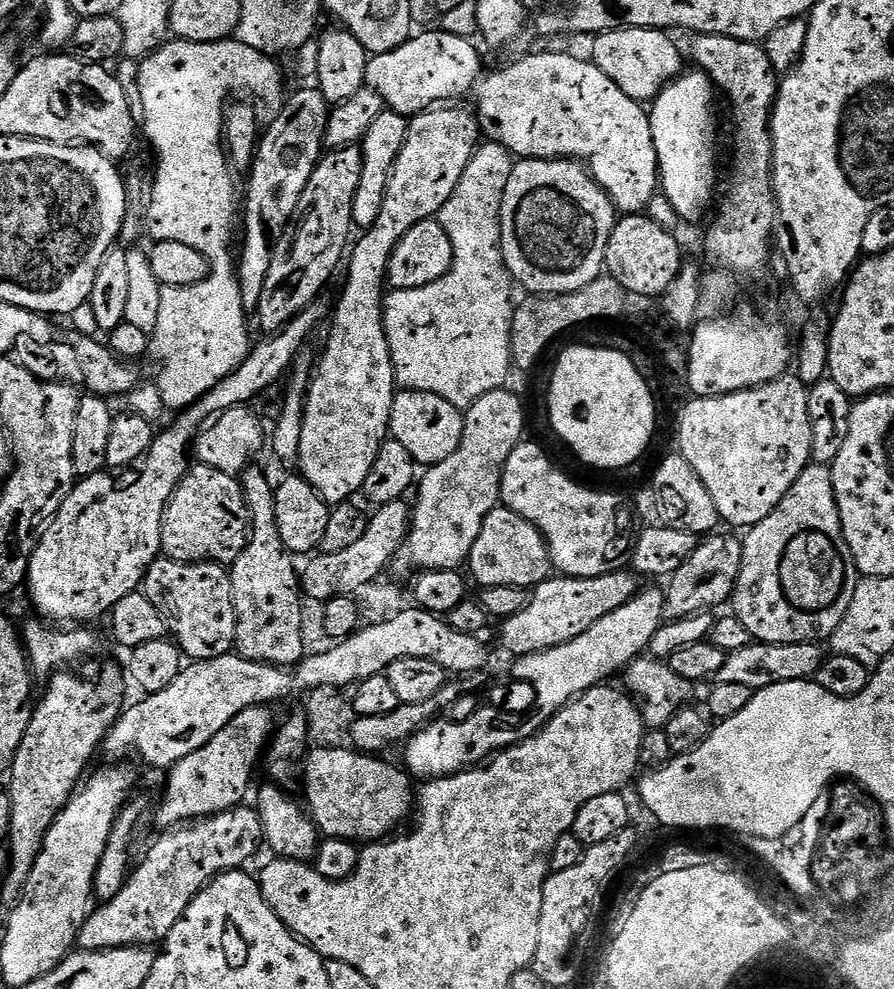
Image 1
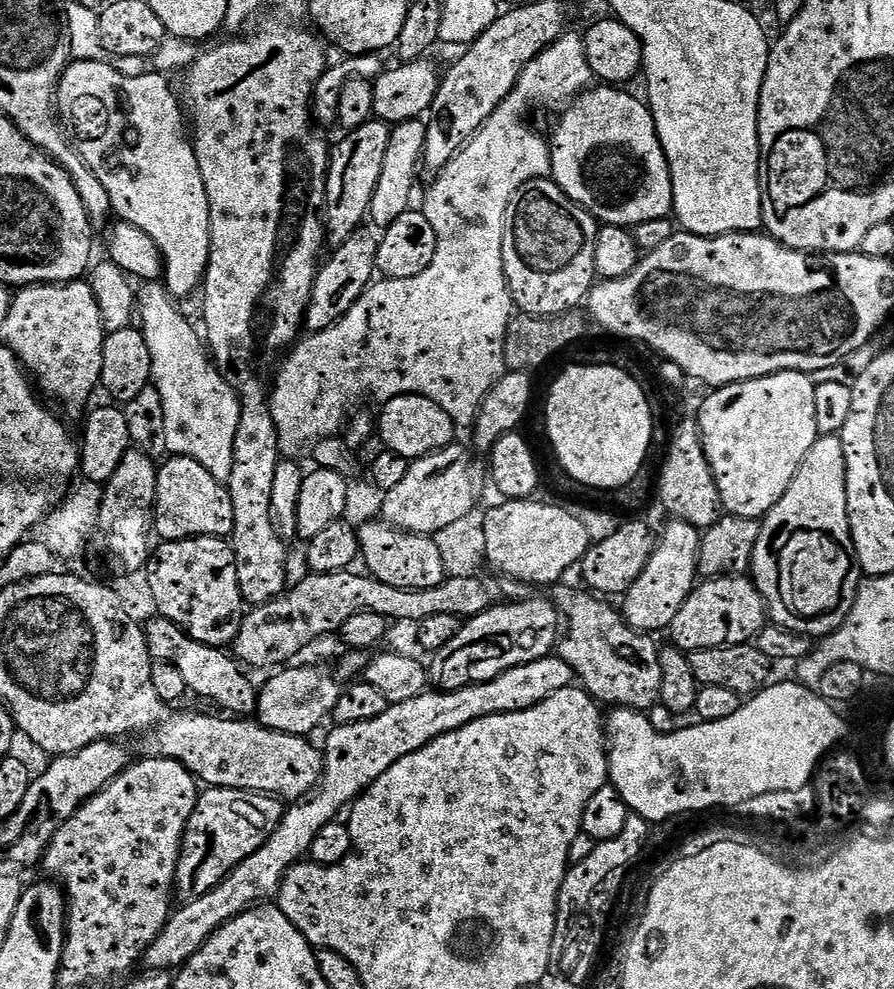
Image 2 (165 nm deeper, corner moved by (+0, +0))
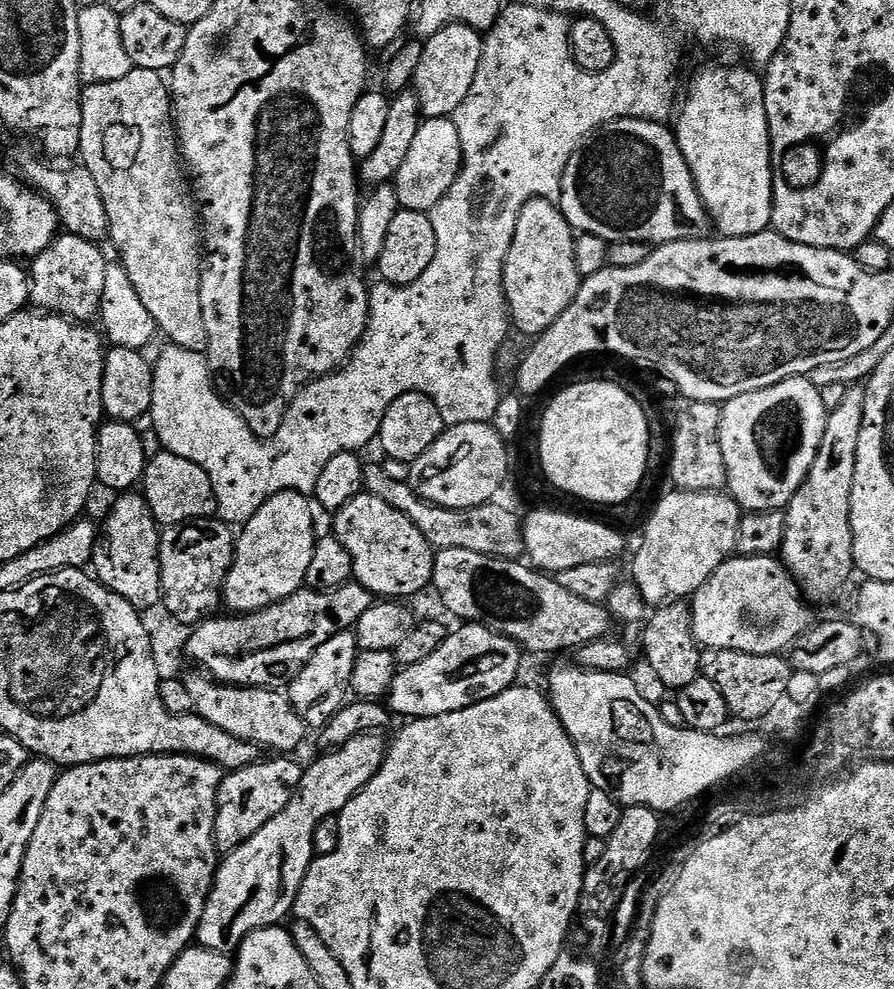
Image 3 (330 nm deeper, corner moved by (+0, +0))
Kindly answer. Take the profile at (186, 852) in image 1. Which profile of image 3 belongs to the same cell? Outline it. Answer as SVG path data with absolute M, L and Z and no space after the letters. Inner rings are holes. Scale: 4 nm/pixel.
M261 758L255 764L229 771L221 779L214 826L216 847L221 853L233 852L239 844L258 834L258 830L262 830L262 826L266 826L270 818L286 810L293 792L298 790L304 777L304 768L296 765L292 758L272 759L276 760Z

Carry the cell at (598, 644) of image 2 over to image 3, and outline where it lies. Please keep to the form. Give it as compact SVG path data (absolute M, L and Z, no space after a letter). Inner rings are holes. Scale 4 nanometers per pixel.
M442 549L436 552L436 561L434 562L434 574L432 575L431 587L436 588L436 592L440 595L440 600L444 603L444 608L452 616L457 616L457 621L467 622L469 624L481 624L486 626L492 632L497 632L502 634L506 638L510 638L519 644L521 649L525 653L528 652L564 652L569 648L569 650L575 650L580 648L583 644L589 644L595 640L603 640L609 635L608 632L614 625L614 617L609 609L605 607L603 603L595 604L594 602L587 601L583 598L578 598L577 595L572 594L565 587L560 586L556 581L555 575L549 574L547 572L541 572L527 563L521 562L519 559L504 559L502 557L487 556L486 554L474 553L471 550L464 549Z

